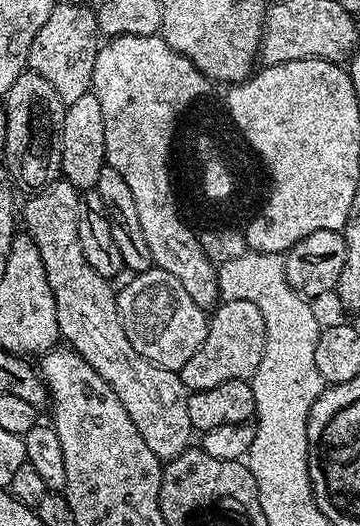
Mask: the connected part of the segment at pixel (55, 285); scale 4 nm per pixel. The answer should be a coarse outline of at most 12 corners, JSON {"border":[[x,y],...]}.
{"border":[[60,177],[21,223],[62,342],[121,397],[161,461],[193,443],[187,386],[129,345]]}

